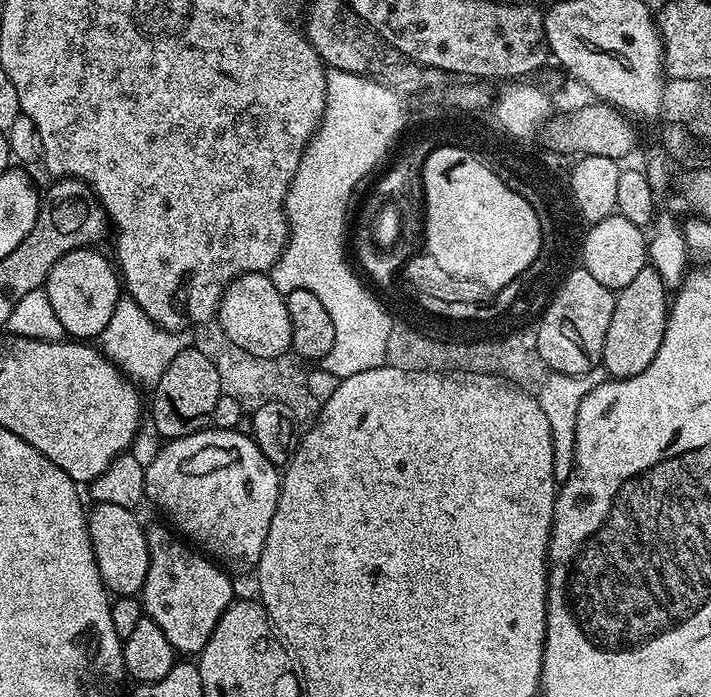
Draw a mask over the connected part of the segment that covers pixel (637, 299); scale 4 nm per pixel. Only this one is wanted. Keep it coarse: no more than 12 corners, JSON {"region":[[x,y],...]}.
{"region":[[650,266],[615,293],[602,368],[634,378],[654,362],[670,290]]}

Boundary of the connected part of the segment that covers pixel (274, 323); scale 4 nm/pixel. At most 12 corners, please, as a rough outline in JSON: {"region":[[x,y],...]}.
{"region":[[271,275],[228,283],[215,319],[258,358],[289,355],[290,314]]}

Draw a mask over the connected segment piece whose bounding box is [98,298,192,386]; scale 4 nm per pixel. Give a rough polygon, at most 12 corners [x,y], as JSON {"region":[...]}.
{"region":[[122,298],[98,347],[129,380],[154,386],[192,347]]}

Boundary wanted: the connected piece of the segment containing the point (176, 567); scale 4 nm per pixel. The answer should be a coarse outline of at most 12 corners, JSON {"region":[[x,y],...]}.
{"region":[[164,528],[147,529],[144,615],[198,654],[233,577]]}

